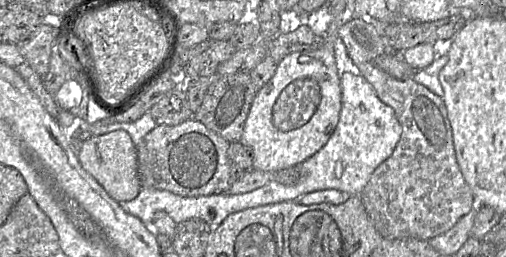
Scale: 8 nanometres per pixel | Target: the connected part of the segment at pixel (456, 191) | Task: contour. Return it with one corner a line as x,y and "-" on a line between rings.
353,17
338,29
355,70
373,87
379,99
390,106
401,124
402,134
392,155
372,173
360,197
375,229
384,239
416,238
430,240
451,229
461,217
477,206
475,196
465,181
457,163
453,134
443,98
413,78
398,79
375,65
376,57
393,53
390,43
377,29
377,24
365,17

